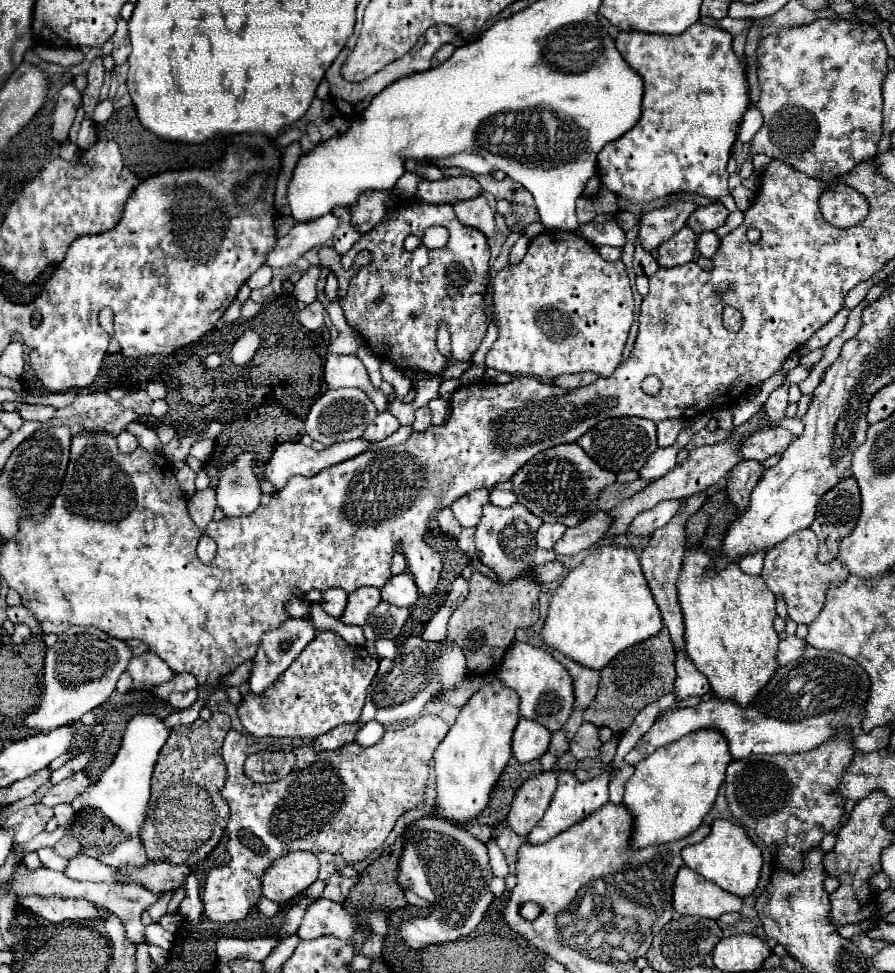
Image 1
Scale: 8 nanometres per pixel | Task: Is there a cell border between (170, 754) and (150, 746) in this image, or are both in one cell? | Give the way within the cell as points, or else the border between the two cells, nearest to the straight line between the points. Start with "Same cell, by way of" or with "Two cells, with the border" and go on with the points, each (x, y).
Two cells, with the border (143, 829), (144, 822), (147, 820), (148, 802), (150, 801), (151, 777), (160, 750), (162, 750), (170, 735), (169, 729)

